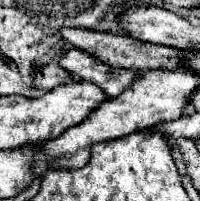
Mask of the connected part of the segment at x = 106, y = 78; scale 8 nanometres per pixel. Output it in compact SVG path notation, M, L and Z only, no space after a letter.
M79 49L65 51L59 65L71 73L73 81L95 83L107 97L123 93L137 79L135 71L103 65L95 57L83 53Z

